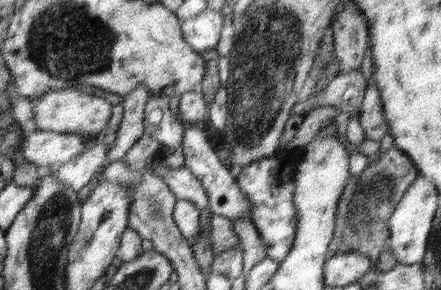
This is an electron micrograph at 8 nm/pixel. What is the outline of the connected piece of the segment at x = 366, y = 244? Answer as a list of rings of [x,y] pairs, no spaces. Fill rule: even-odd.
[[[390,148],[382,153],[377,162],[369,164],[367,169],[357,178],[349,175],[337,205],[335,230],[333,239],[342,238],[338,252],[356,252],[360,256],[368,256],[372,264],[377,264],[378,253],[384,252],[384,246],[390,242],[391,231],[389,219],[398,207],[400,200],[411,188],[411,184],[419,178],[416,165],[402,150]]]

